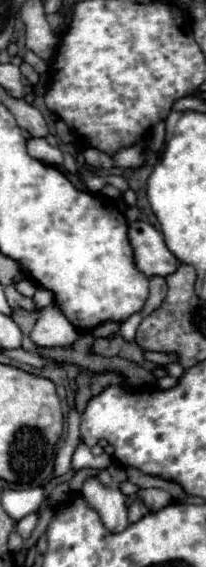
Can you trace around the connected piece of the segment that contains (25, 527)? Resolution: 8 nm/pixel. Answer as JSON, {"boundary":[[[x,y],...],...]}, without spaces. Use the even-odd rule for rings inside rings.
{"boundary":[[[35,512],[35,514],[29,514],[29,516],[25,516],[23,520],[17,522],[17,532],[19,532],[21,538],[29,538],[31,536],[31,532],[33,532],[33,528],[37,524],[37,518],[39,518],[39,514]]]}

